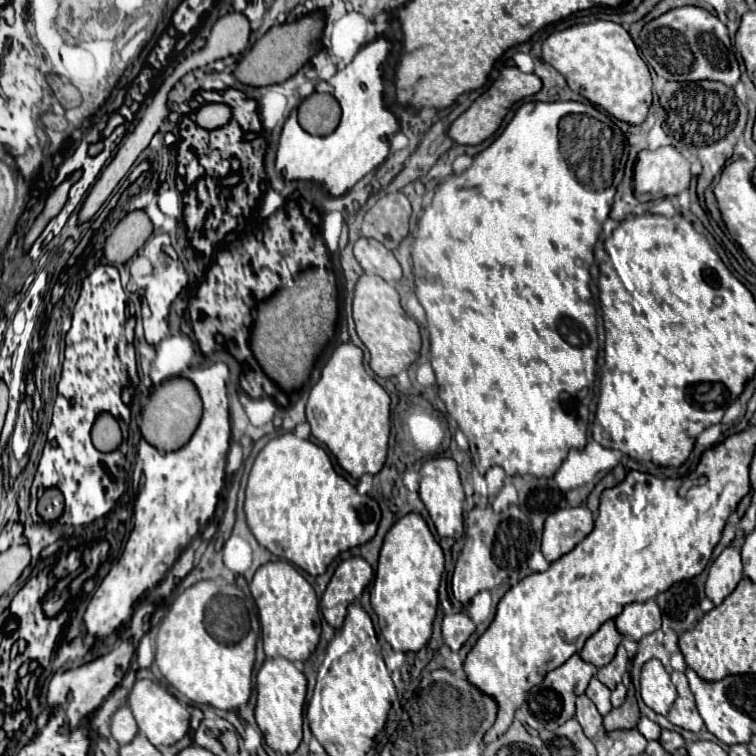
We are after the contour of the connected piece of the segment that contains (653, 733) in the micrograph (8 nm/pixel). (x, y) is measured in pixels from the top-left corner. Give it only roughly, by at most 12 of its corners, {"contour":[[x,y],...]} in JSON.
{"contour":[[641,716],[637,730],[645,740],[657,740],[661,728]]}

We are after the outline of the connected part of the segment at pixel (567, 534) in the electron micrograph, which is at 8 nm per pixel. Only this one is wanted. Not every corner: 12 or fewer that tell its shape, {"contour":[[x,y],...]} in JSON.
{"contour":[[587,506],[547,516],[541,552],[555,562],[593,530]]}

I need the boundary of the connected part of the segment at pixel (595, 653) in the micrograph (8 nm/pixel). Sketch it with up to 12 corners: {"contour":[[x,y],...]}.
{"contour":[[607,620],[579,656],[597,668],[613,660],[621,634]]}

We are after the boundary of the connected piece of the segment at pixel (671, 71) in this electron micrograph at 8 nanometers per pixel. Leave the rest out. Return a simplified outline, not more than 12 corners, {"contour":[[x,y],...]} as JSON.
{"contour":[[697,6],[647,22],[639,48],[665,80],[735,86],[727,26]]}

